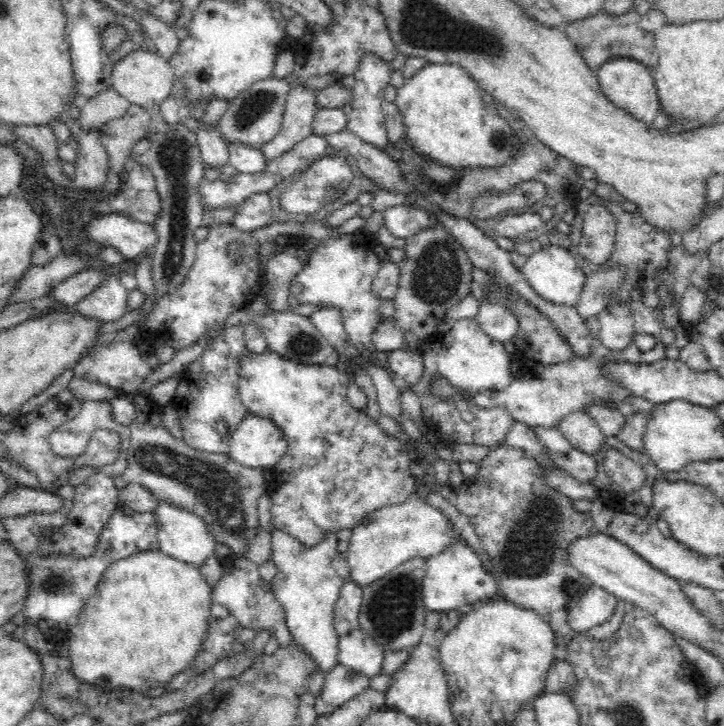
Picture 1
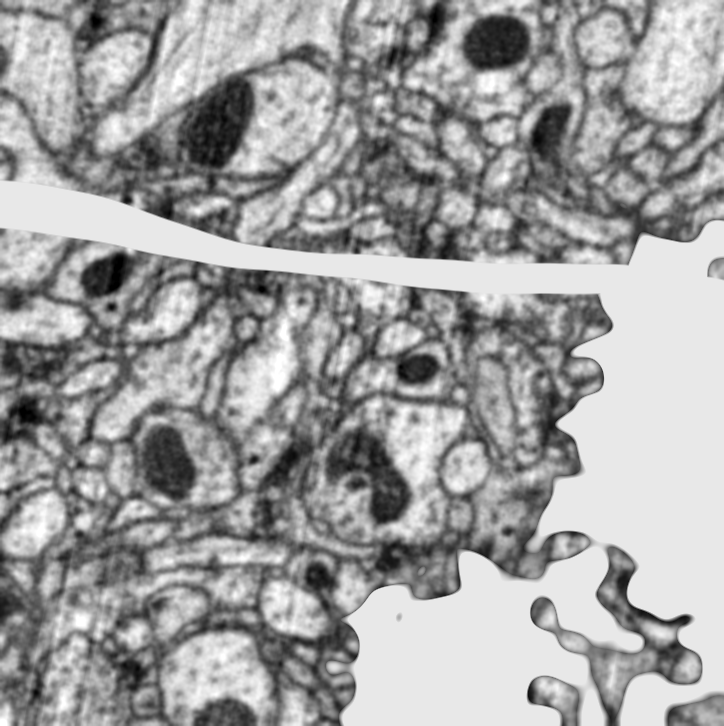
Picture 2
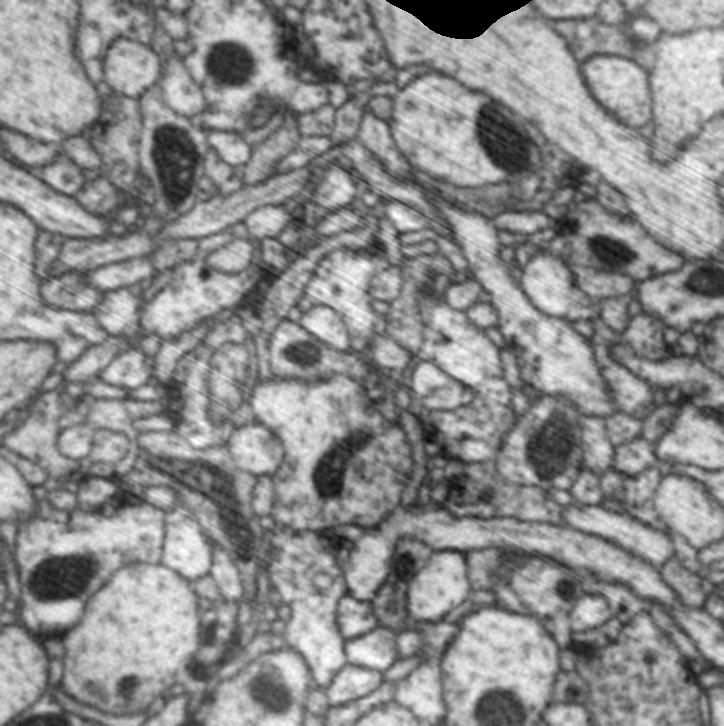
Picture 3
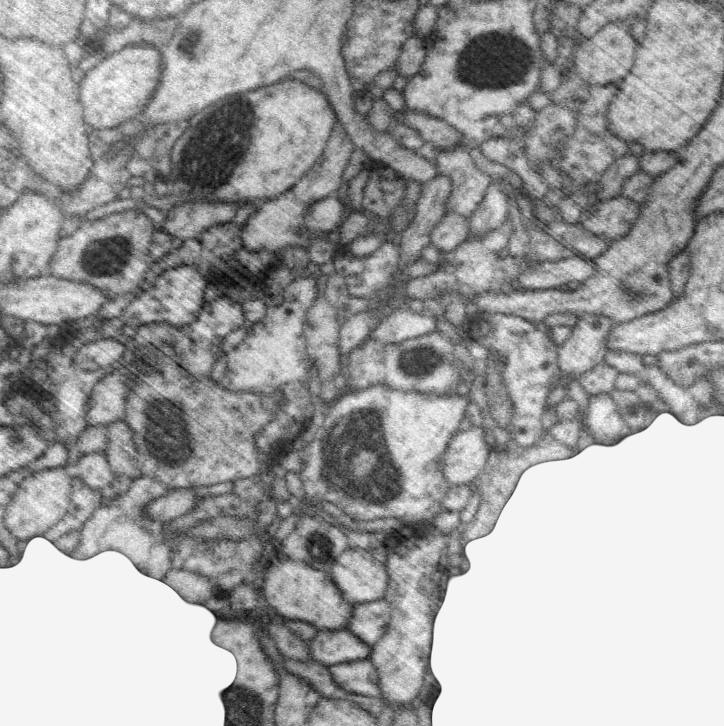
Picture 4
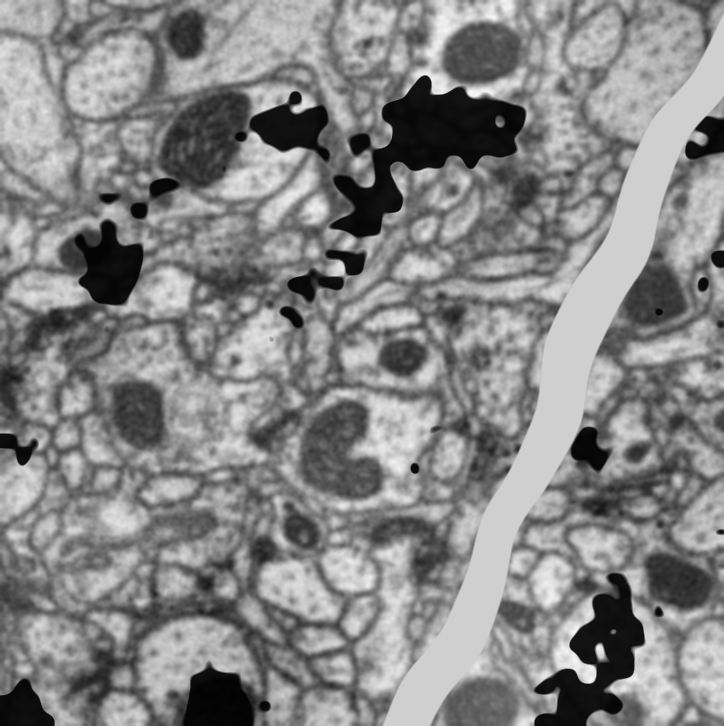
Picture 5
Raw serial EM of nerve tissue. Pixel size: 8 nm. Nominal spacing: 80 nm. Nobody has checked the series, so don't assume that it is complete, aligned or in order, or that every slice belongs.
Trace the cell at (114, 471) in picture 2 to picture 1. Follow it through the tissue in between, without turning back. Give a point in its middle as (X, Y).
(581, 432)

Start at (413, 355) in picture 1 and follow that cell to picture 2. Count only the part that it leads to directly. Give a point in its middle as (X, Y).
(349, 350)

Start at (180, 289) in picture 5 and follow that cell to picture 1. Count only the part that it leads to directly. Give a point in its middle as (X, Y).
(552, 272)

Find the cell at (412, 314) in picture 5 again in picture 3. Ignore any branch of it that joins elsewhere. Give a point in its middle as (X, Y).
(323, 324)

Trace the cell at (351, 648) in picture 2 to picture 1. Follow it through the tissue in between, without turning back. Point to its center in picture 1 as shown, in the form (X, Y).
(345, 611)

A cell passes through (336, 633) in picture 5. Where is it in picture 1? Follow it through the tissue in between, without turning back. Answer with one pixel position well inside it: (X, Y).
(356, 651)

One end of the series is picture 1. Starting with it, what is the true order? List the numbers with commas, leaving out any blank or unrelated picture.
1, 3, 2, 4, 5

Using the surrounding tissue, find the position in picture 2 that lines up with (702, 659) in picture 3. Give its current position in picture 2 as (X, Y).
(19, 673)

